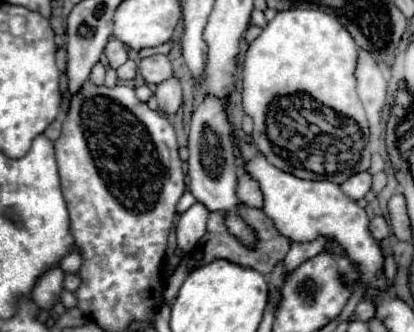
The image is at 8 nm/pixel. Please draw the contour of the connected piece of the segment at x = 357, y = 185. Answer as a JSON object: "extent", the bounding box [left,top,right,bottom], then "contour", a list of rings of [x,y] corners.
{"extent":[340,171,372,199],"contour":[[[362,171],[362,173],[356,173],[352,175],[350,179],[346,179],[340,189],[344,191],[344,195],[348,195],[350,199],[362,199],[372,187],[372,175],[368,171]]]}

